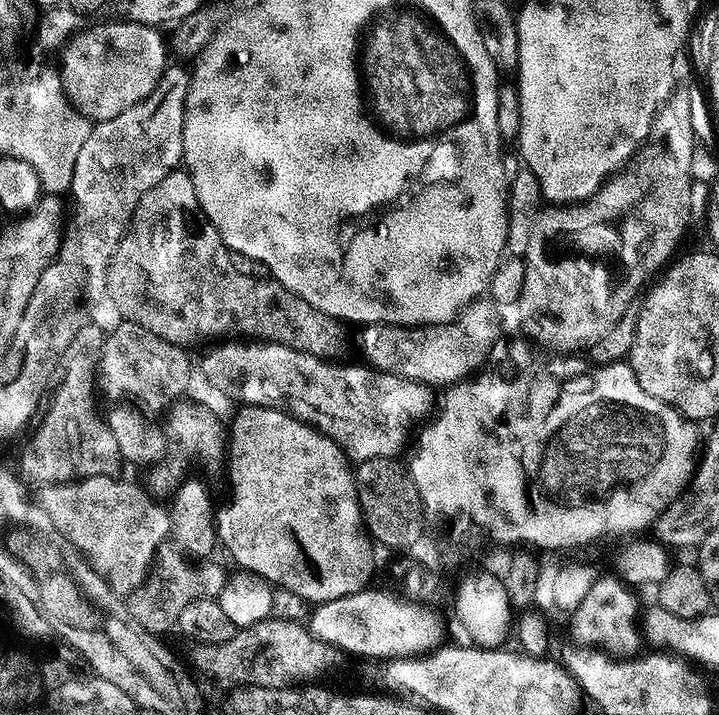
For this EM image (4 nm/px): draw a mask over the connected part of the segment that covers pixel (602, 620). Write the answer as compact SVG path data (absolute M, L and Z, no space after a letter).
M601 575L590 586L590 594L582 598L580 605L571 609L572 636L577 645L589 650L603 650L609 654L624 654L627 648L632 648L642 639L638 627L638 612L636 616L636 596L631 587L619 575Z

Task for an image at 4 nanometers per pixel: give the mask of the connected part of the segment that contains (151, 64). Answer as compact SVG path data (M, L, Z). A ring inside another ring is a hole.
M100 24L97 28L85 27L76 33L59 53L60 64L58 71L64 79L64 92L68 99L80 109L90 120L99 122L118 118L122 110L130 110L138 102L145 100L147 96L160 84L166 71L164 64L164 52L166 56L166 36L159 27L151 24Z

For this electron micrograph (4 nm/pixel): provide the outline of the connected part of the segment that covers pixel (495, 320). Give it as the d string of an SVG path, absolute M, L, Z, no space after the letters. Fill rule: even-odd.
M481 298L468 305L451 324L423 326L381 326L371 324L363 329L360 348L369 365L378 372L405 376L429 386L451 386L467 380L488 360L500 340L500 316L491 299Z

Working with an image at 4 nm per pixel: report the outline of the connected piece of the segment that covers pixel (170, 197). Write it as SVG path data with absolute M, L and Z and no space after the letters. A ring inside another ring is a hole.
M177 170L166 174L166 178L162 178L162 182L158 182L158 186L154 186L150 190L146 190L146 194L142 194L142 202L138 202L138 210L134 210L134 218L128 227L128 233L122 238L122 242L118 246L118 250L114 254L114 258L108 267L108 291L110 304L121 312L124 320L133 320L136 324L142 324L147 328L154 330L156 334L162 336L181 346L189 346L195 340L208 340L211 336L220 336L216 338L228 338L233 334L239 334L244 338L255 338L263 340L269 344L289 344L292 348L297 348L303 352L309 352L311 356L319 356L321 358L336 358L340 351L344 348L344 328L345 325L333 316L328 316L322 310L318 310L314 306L310 306L310 302L306 302L298 294L288 292L278 281L260 276L251 276L248 272L243 272L236 265L237 257L232 249L224 244L222 234L218 234L215 226L208 221L207 214L202 210L202 206L198 202L198 190L194 190L194 182L187 171Z

